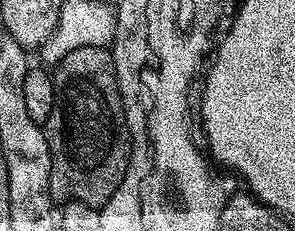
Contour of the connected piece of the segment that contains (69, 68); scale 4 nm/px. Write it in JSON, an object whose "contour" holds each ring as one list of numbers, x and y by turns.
{"contour":[[79,47,79,51,71,51,71,55,58,61,51,74,54,105,51,107,50,117,43,126,53,164,49,180,49,196,57,203,78,201,100,207,111,199,111,195,115,195,119,183,122,182,121,170,126,170,130,148,113,57,108,48]]}

